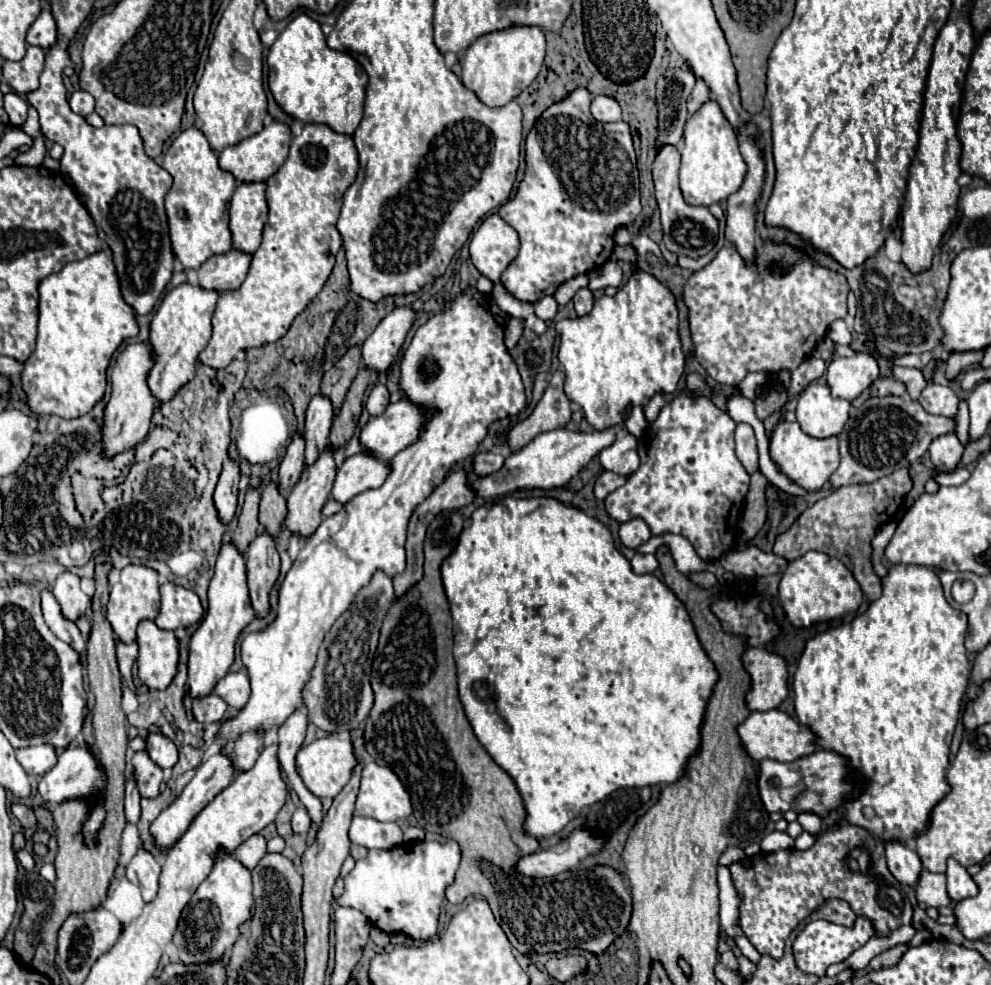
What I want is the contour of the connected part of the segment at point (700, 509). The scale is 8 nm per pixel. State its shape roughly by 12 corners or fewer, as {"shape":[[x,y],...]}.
{"shape":[[679,395],[605,499],[617,521],[735,549],[749,473],[735,421]]}

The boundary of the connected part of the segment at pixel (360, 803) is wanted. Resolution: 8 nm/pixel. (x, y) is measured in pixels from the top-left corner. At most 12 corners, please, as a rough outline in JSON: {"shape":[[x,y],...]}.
{"shape":[[375,761],[361,773],[355,815],[397,821],[413,813],[399,777]]}

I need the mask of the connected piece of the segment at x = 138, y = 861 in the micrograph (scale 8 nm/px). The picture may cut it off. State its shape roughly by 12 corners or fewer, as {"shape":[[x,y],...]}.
{"shape":[[143,845],[127,865],[127,879],[139,883],[143,899],[157,895],[161,867]]}

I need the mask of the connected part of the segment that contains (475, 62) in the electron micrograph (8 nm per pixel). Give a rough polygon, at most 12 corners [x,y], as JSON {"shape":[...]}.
{"shape":[[539,27],[479,37],[463,85],[487,107],[527,89],[545,59]]}

